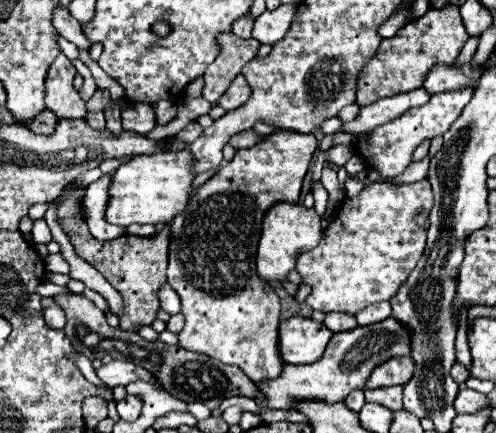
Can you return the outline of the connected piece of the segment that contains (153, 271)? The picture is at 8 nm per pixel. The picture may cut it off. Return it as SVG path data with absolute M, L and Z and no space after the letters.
M70 187L64 189L58 207L58 221L64 229L64 233L70 237L70 243L74 245L74 251L80 259L96 267L108 281L110 285L122 295L122 305L124 311L120 315L120 329L122 331L138 331L142 325L152 325L156 319L156 313L160 311L158 303L158 289L166 281L166 267L168 267L168 229L170 225L164 225L164 229L150 237L136 237L136 235L122 235L120 239L108 241L108 243L98 243L84 221L82 215L82 197L84 189L78 189L70 193Z

